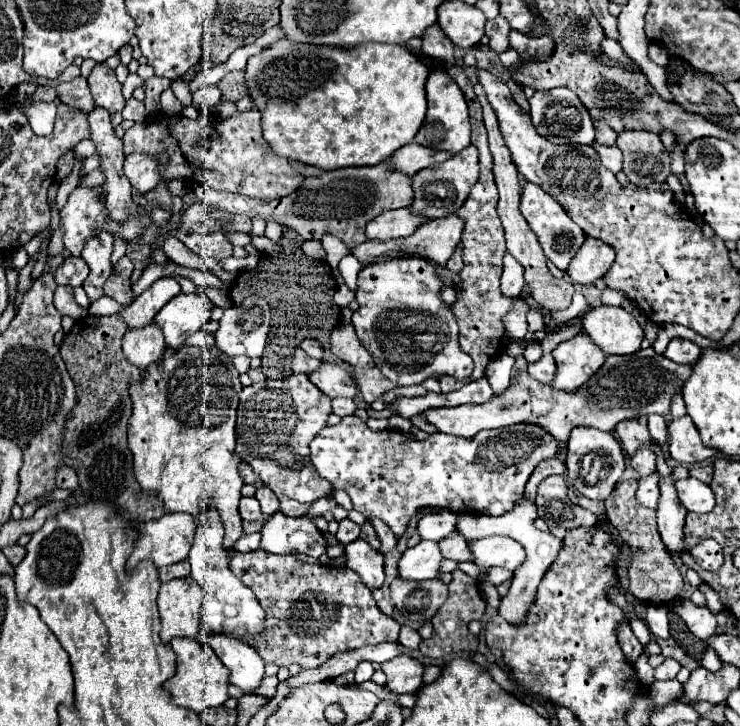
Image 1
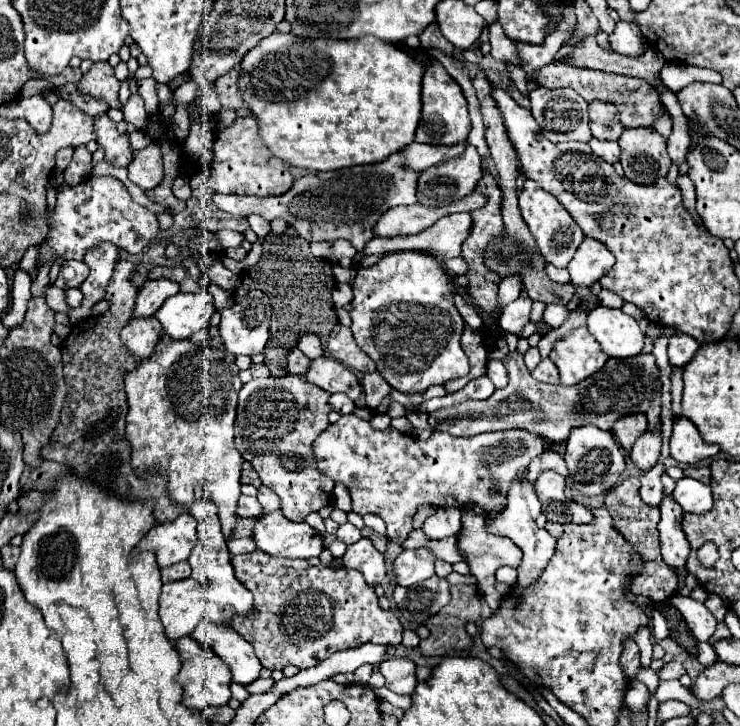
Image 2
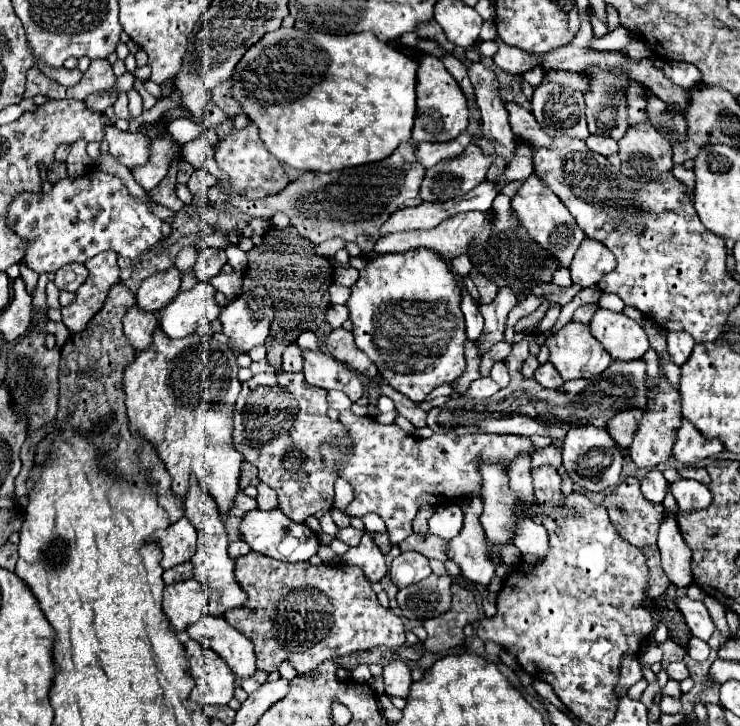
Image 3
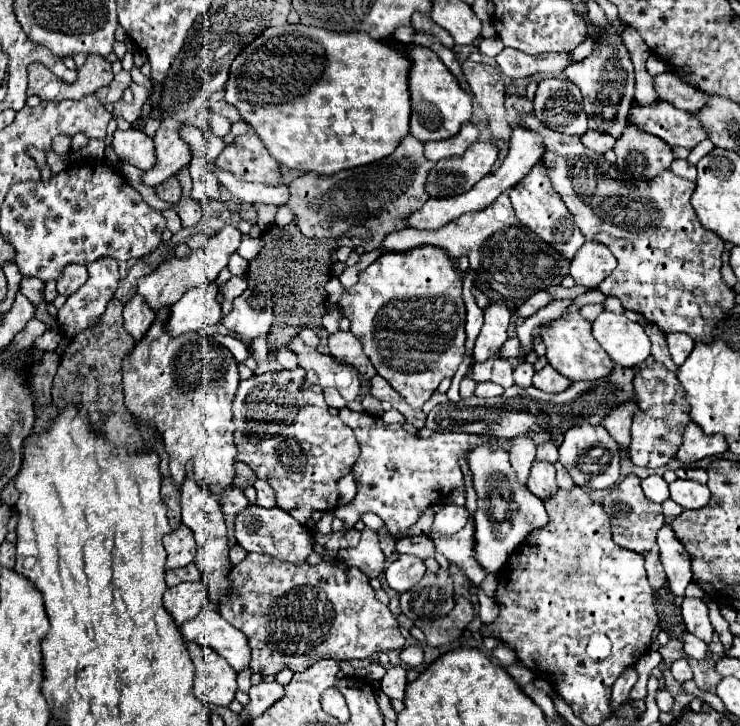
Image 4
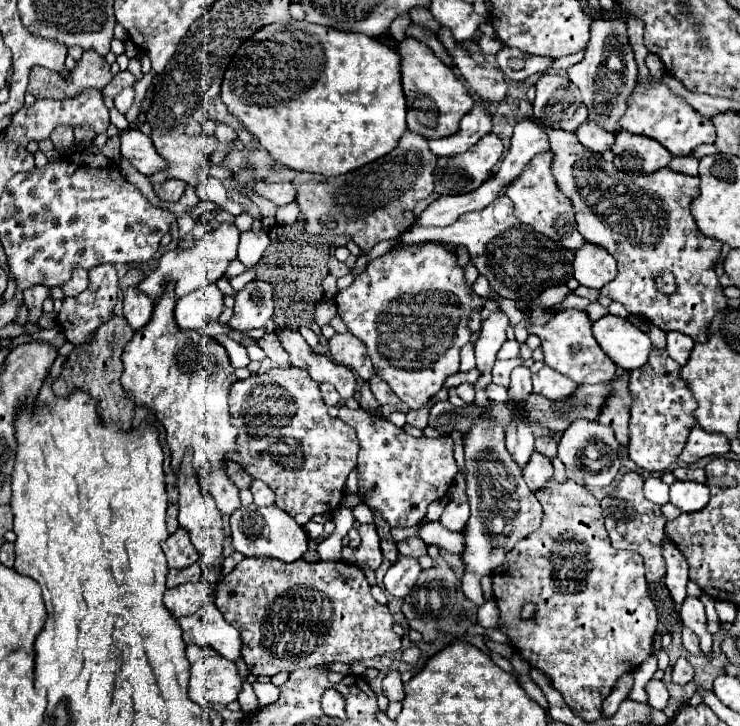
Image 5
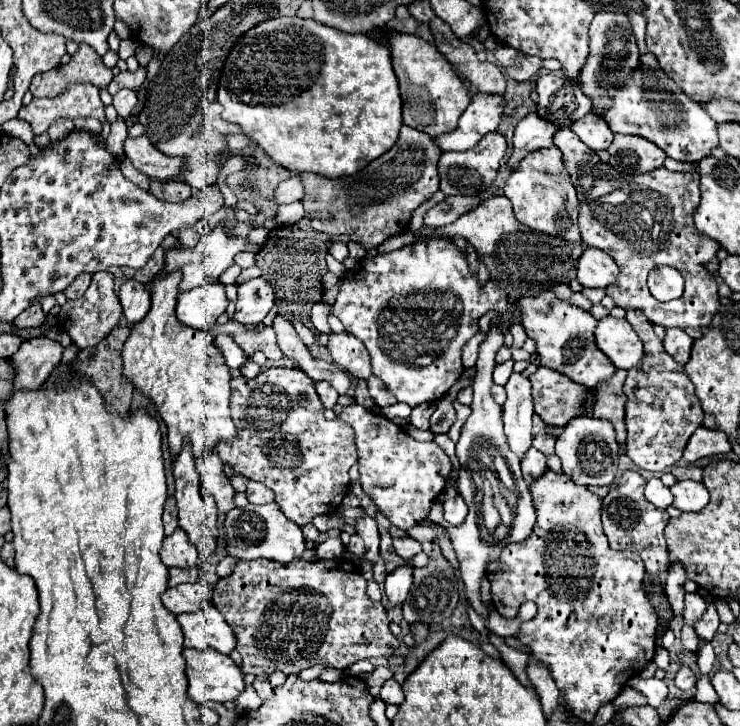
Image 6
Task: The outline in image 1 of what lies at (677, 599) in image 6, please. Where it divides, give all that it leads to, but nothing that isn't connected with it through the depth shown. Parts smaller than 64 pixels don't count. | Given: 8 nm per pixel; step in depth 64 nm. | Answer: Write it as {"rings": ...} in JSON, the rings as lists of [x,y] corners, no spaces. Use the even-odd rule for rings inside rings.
{"rings":[[[660,478],[660,500],[658,500],[658,532],[666,544],[666,548],[674,554],[684,548],[682,540],[682,528],[686,520],[686,508],[678,502],[676,490],[674,490],[676,478]]]}

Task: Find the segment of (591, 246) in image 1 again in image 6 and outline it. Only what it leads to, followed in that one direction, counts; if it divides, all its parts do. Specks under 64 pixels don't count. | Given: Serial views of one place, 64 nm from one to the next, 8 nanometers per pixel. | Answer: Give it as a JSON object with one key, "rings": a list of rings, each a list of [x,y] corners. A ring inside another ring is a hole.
{"rings":[[[586,248],[578,258],[578,282],[586,288],[606,288],[618,276],[616,262],[598,248]]]}

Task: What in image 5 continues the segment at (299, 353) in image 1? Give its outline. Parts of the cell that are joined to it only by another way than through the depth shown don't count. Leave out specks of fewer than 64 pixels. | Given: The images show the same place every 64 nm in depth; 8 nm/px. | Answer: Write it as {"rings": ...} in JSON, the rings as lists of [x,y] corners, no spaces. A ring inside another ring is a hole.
{"rings":[[[268,334],[264,342],[258,342],[260,348],[266,352],[266,356],[268,356],[274,364],[278,364],[278,366],[288,366],[288,364],[290,364],[290,356],[286,354],[286,350],[282,350],[282,346],[280,346],[278,342],[270,344],[270,338],[276,338],[276,336],[274,336],[274,334]]]}

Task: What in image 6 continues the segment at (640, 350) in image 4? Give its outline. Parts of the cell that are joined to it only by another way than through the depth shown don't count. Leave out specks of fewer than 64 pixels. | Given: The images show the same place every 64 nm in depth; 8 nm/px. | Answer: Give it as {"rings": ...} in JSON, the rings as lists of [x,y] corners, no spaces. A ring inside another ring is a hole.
{"rings":[[[602,318],[594,330],[594,336],[598,348],[612,360],[616,368],[630,370],[642,360],[644,342],[624,318]]]}

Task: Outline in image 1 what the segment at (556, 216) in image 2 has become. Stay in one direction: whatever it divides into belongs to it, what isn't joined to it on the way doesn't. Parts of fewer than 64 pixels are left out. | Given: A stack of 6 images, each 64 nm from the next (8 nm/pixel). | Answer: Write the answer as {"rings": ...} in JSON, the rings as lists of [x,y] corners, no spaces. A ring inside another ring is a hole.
{"rings":[[[530,182],[524,186],[522,202],[520,202],[520,212],[526,218],[526,222],[530,224],[530,228],[534,230],[534,234],[538,236],[538,242],[540,242],[546,258],[552,260],[556,268],[566,270],[570,260],[574,258],[576,250],[586,240],[586,234],[582,232],[582,228],[566,214],[566,210],[562,210],[562,206],[550,194],[546,194],[546,190],[542,190],[540,186],[530,184]]]}

